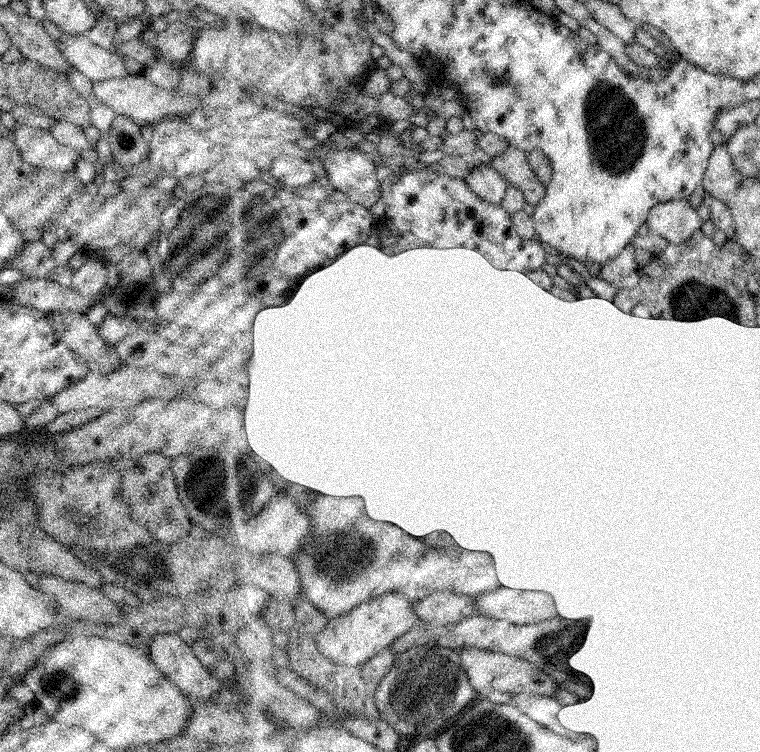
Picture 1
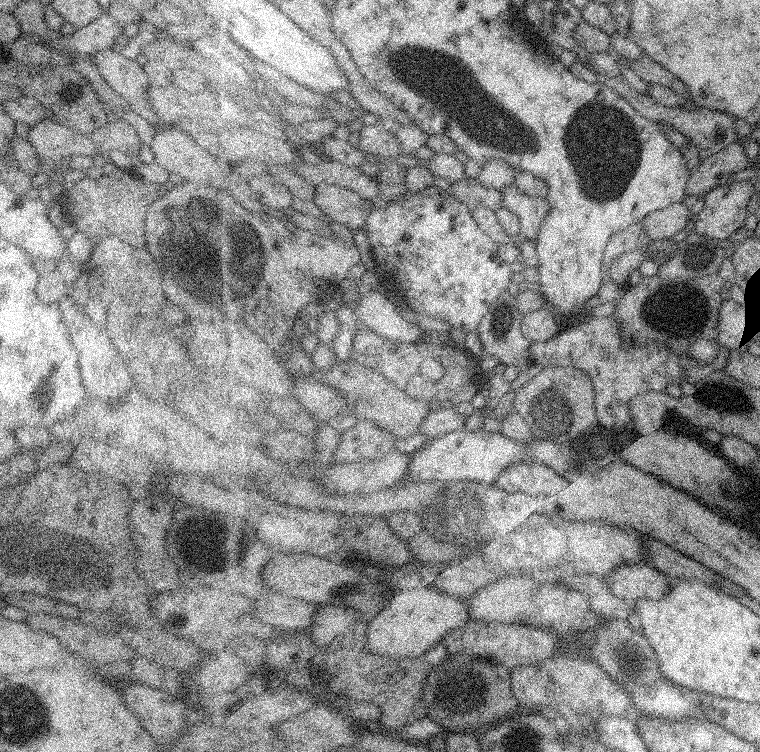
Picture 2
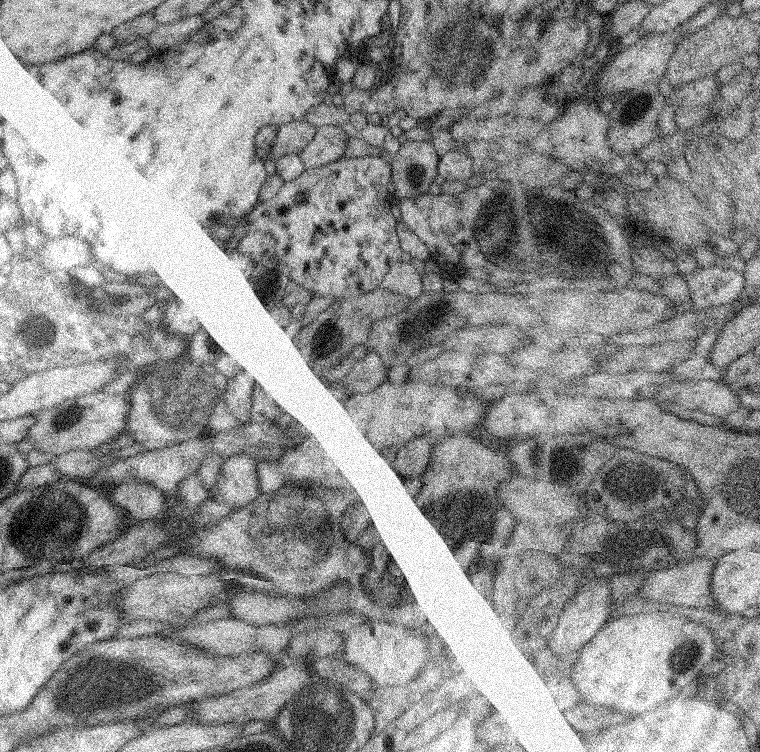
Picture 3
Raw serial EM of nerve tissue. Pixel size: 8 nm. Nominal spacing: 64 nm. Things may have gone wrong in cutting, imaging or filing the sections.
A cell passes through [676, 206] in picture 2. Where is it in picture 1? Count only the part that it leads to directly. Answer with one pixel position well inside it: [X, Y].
[676, 223]

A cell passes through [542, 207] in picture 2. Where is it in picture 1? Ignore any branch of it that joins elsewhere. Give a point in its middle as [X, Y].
[515, 165]

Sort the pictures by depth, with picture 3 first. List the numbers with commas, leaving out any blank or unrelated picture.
3, 1, 2

